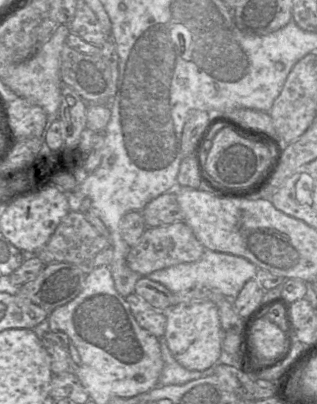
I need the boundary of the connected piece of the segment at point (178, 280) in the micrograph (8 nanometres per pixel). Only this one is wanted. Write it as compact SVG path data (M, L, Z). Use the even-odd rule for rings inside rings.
M206 249L194 262L180 263L149 274L148 279L166 286L172 293L194 287L209 287L229 298L235 298L244 284L255 277L258 267L250 260L226 252Z

